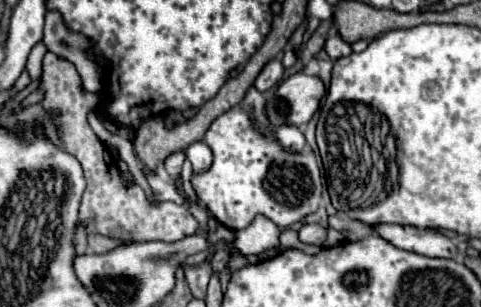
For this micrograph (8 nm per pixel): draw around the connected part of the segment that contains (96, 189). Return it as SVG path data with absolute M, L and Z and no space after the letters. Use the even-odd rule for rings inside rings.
M46 52L44 66L42 66L42 88L44 88L44 108L62 112L58 116L58 126L62 132L62 138L66 142L66 150L78 158L78 162L84 168L86 176L86 192L80 206L80 222L86 222L94 228L98 226L98 232L110 238L122 238L122 240L160 240L160 242L178 242L190 234L196 234L200 224L196 218L188 212L186 204L178 206L174 202L162 202L158 206L150 206L144 190L138 184L126 184L122 180L122 174L118 172L112 154L108 148L100 142L100 138L92 132L86 116L88 112L98 106L98 96L90 92L82 92L82 80L74 68L72 62L60 60L56 54Z

